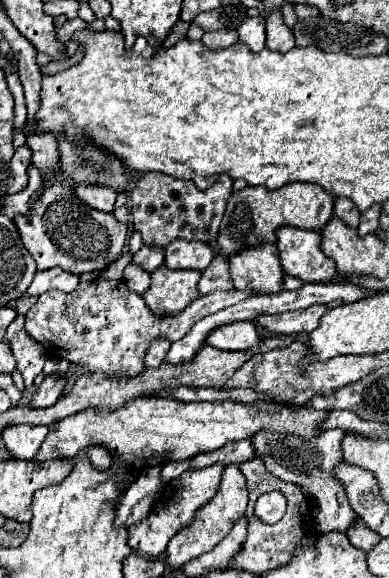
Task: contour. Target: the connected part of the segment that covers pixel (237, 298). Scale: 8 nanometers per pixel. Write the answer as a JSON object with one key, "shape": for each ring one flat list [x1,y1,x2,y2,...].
{"shape":[[96,278,82,284,78,290,66,294,50,290,38,296,38,302,26,314,26,332,40,342,46,352,60,356,88,372,106,372,106,374,126,374,136,376,144,370,144,356,152,340,166,338,170,342,180,340,198,320,234,306,254,292,242,290,218,290,198,300,190,302,176,316,158,316,150,312,144,298,124,284,124,280,104,280]]}

